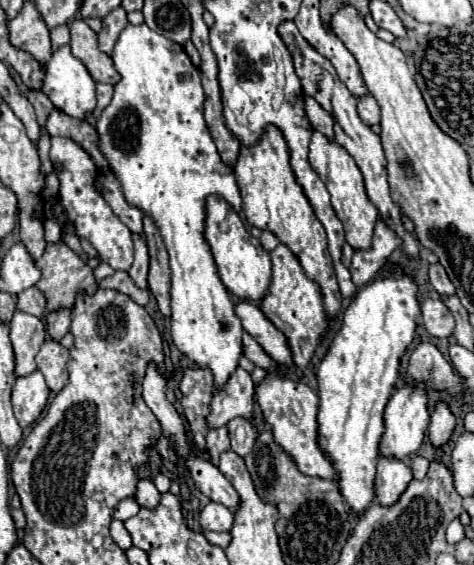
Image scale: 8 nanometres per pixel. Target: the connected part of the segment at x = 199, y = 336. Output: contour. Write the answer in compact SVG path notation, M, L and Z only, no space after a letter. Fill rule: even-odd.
M128 23L116 41L112 61L116 71L120 73L120 81L114 85L114 97L96 123L100 135L100 149L108 157L110 169L120 179L128 203L148 213L156 221L164 245L170 253L172 341L178 347L178 351L192 359L200 369L212 371L214 387L218 391L224 387L224 383L238 367L238 359L242 357L244 329L234 313L234 301L216 273L210 247L204 239L204 203L210 193L216 193L222 199L226 199L236 211L242 209L234 169L222 163L216 145L212 143L210 131L202 117L204 91L200 83L200 71L192 65L182 45L172 43L164 35L152 31L146 23Z

